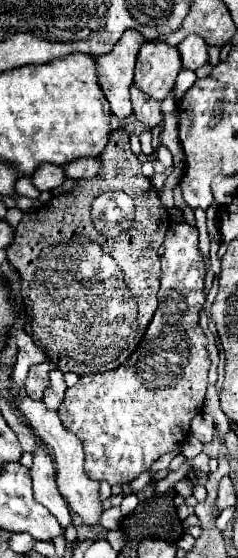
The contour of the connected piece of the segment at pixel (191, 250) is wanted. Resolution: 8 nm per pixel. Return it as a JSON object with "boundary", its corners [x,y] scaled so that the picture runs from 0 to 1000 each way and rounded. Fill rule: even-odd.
{"boundary":[[[777,398],[710,409],[685,434],[693,455],[676,459],[685,498],[660,527],[668,548],[584,624],[492,663],[340,674],[332,685],[273,703],[239,742],[265,749],[265,760],[282,760],[282,771],[340,785],[357,803],[357,846],[382,860],[450,860],[466,871],[567,860],[584,849],[618,846],[660,821],[769,799],[794,781],[803,753],[853,731],[887,645],[870,634],[870,606],[836,588],[836,556],[861,545],[861,470],[828,437],[828,409],[803,409]]]}

